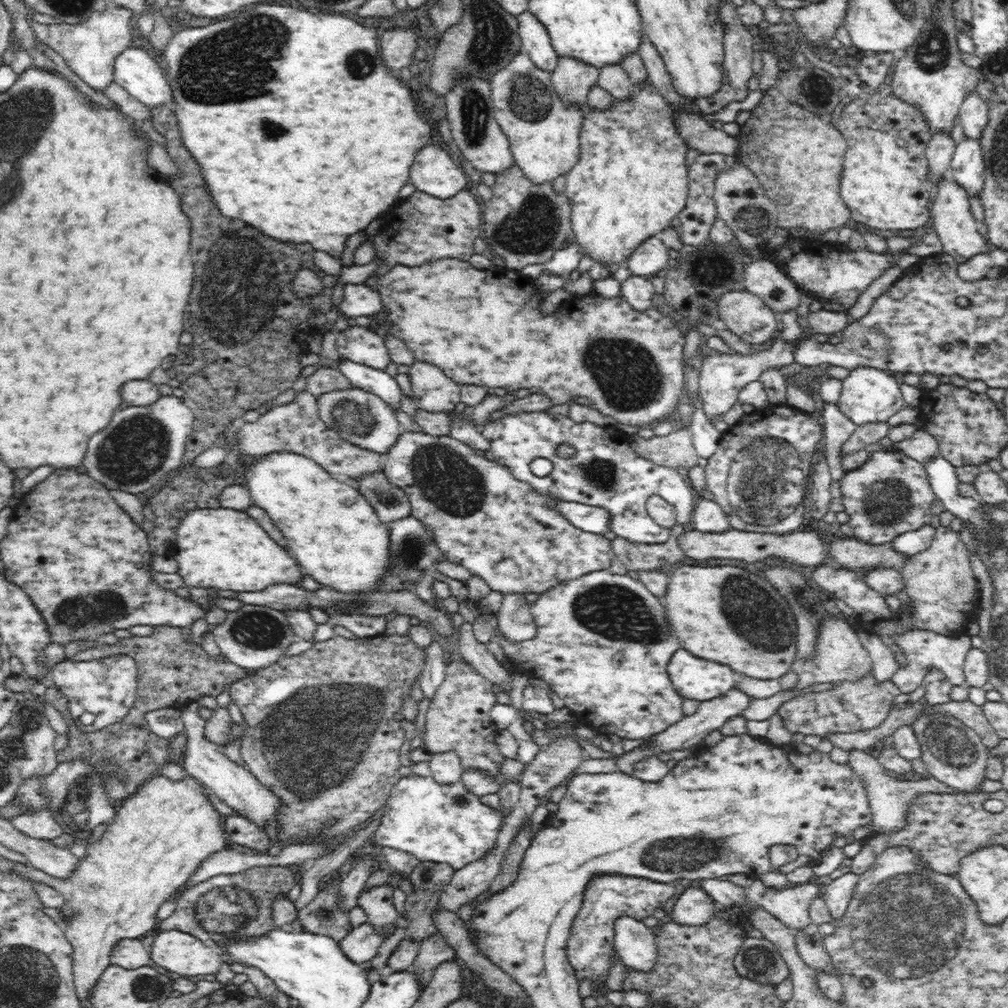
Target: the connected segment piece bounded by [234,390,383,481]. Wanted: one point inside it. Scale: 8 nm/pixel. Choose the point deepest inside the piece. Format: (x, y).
(296, 427)

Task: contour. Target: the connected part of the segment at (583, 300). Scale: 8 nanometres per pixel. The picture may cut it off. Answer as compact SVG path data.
M456 258L432 260L432 262L426 262L422 266L414 267L397 264L380 276L377 292L380 294L383 303L383 311L388 314L388 320L390 320L389 332L408 345L416 361L436 365L446 373L446 376L459 385L473 384L486 388L505 388L509 392L526 388L531 393L548 395L554 405L564 404L564 402L569 402L571 405L571 398L584 396L589 400L589 406L595 408L598 412L616 418L617 422L632 424L632 426L646 426L648 424L654 426L660 421L667 420L666 418L676 411L679 403L685 398L685 373L688 368L682 365L682 348L684 348L685 336L678 329L676 321L671 317L662 315L653 307L648 311L638 312L628 305L622 295L612 299L602 297L598 293L572 296L571 300L566 301L553 314L544 315L540 312L544 295L534 285L533 279L529 279L520 271L506 269L498 265L492 265L487 269L476 269L468 261Z

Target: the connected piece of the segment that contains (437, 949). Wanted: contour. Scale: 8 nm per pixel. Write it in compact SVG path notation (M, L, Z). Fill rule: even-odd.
M436 931L420 942L418 956L408 970L416 973L418 981L426 987L434 976L436 967L447 960L454 960L455 954L456 951L446 943L444 935Z

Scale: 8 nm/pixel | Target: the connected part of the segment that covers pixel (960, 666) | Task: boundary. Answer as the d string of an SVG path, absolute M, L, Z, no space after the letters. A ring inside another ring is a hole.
M912 629L904 632L904 636L897 637L897 646L905 653L908 665L900 668L892 677L892 683L898 686L901 693L912 693L923 683L929 668L936 668L942 672L952 686L963 686L966 680L964 675L964 661L968 650L972 647L970 636L959 634L957 637L948 637L930 630Z

